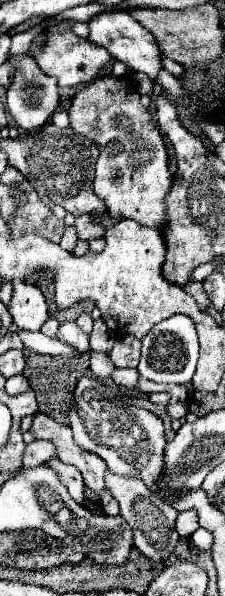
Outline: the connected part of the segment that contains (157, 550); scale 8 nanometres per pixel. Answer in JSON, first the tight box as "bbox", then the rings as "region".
{"bbox":[107,471,179,561],"region":[[[107,471],[107,487],[121,505],[121,517],[127,521],[127,525],[133,529],[135,547],[153,561],[163,561],[179,541],[179,533],[175,531],[175,517],[177,509],[171,509],[165,501],[157,499],[155,493],[151,493],[141,479],[135,477],[117,477],[111,471]]]}

